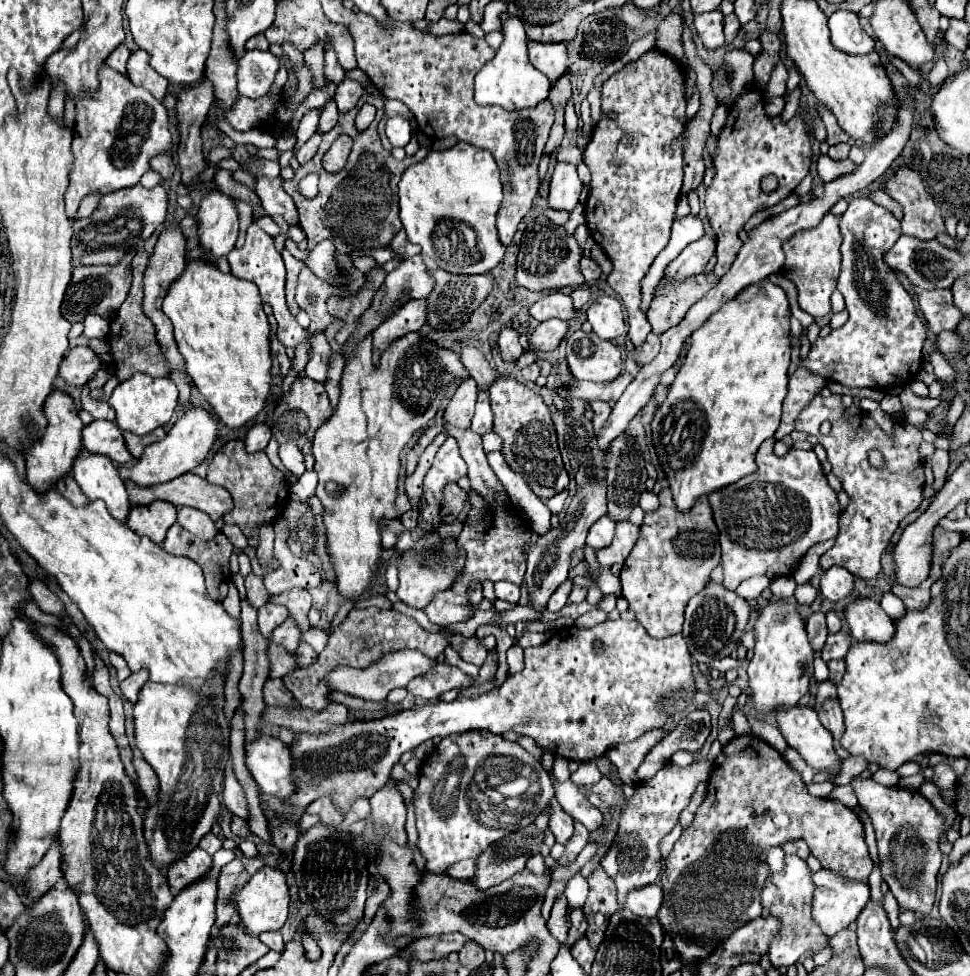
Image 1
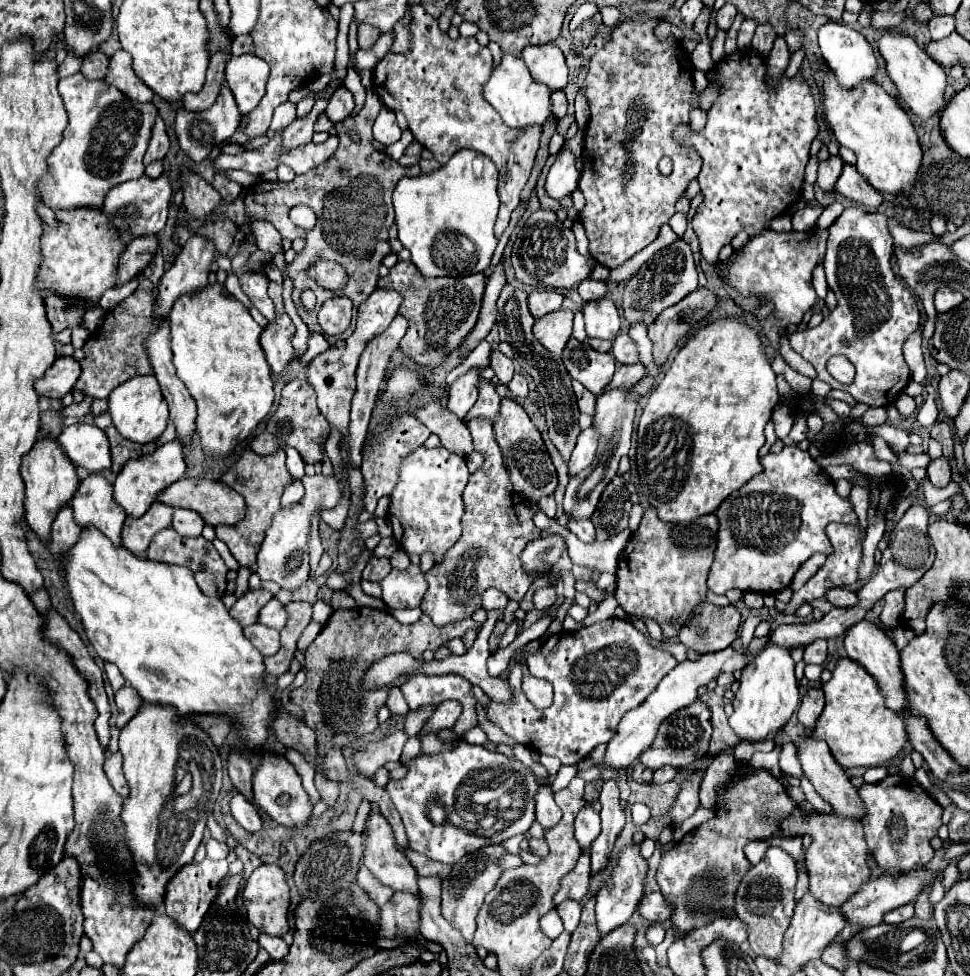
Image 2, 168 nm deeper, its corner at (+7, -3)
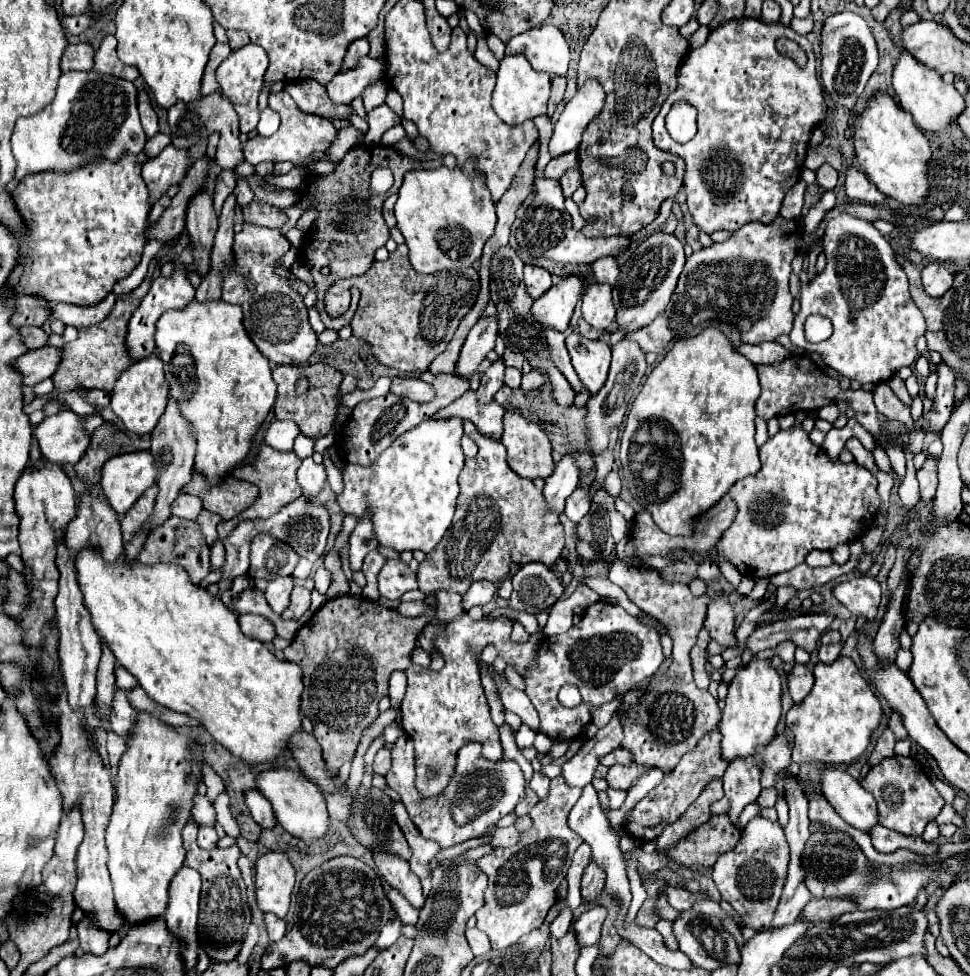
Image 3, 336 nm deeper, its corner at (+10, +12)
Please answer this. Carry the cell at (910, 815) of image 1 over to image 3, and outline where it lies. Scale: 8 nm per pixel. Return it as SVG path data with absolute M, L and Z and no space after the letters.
M891 756L881 760L877 766L873 766L867 776L863 778L863 788L871 792L879 806L879 824L885 828L891 828L895 832L907 834L907 836L921 836L927 822L935 820L941 812L945 800L935 790L931 780L923 774L919 762L915 758L905 756Z

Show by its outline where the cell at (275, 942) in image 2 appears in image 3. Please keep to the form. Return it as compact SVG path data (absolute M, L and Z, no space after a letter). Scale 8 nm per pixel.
M265 914L265 928L269 934L269 940L281 940L285 936L285 922L281 918L277 918L275 914Z

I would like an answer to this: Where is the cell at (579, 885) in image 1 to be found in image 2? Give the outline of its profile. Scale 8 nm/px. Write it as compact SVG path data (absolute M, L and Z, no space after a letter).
M566 899L566 901L562 901L556 909L558 909L558 913L560 913L562 921L564 921L564 929L572 933L572 931L576 929L578 921L580 921L582 905L580 905L578 901L574 901L574 899Z

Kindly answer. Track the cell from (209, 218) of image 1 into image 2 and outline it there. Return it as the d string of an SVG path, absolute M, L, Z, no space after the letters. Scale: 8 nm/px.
M194 233L180 255L176 257L172 269L164 273L158 285L158 307L154 317L168 315L174 301L184 293L194 293L208 283L210 265L216 259L216 245L212 239Z

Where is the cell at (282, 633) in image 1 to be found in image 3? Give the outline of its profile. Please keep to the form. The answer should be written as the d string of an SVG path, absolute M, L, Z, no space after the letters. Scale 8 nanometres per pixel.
M241 614L239 626L241 626L241 632L249 638L257 638L261 642L271 642L275 638L275 630L269 624L269 620L265 620L257 614Z

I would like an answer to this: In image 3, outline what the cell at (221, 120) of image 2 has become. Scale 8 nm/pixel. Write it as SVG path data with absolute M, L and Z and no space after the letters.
M221 92L209 94L197 100L197 104L177 104L169 108L169 126L171 126L171 144L175 148L191 148L193 144L199 142L199 138L207 138L213 132L219 132L221 140L217 146L217 166L221 170L235 170L235 166L245 160L243 146L239 142L237 114L233 112L233 104L229 104L229 100L221 96Z

